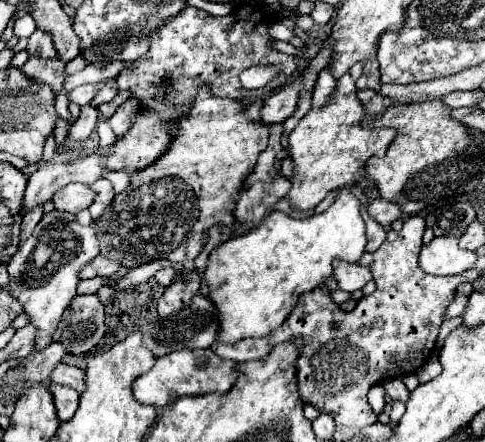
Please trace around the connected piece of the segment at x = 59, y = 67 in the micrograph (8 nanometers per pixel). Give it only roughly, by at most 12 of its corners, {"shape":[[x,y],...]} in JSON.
{"shape":[[59,57],[27,61],[21,73],[61,89],[65,65]]}

